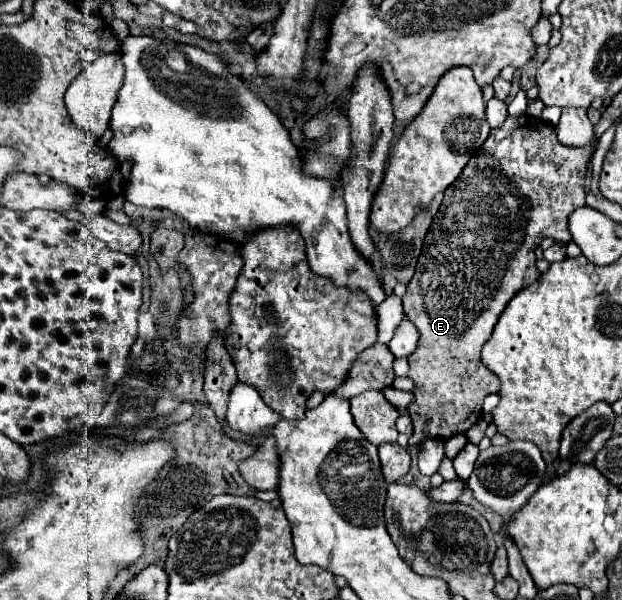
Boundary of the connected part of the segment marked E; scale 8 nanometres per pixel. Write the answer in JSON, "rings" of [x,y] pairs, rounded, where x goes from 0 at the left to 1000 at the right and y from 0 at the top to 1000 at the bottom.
{"rings":[[[817,195],[807,212],[788,218],[772,252],[714,318],[714,335],[685,388],[669,455],[646,495],[650,522],[675,555],[672,578],[656,595],[656,628],[666,635],[666,668],[656,678],[666,725],[656,735],[656,748],[672,745],[688,728],[720,732],[733,722],[749,722],[772,698],[778,662],[801,652],[804,635],[775,608],[772,582],[788,565],[817,502],[868,462],[859,442],[859,415],[868,402],[875,395],[920,398],[913,362],[939,342],[939,295],[949,262],[949,242],[929,248],[900,242],[891,212],[878,212],[862,195]]]}

